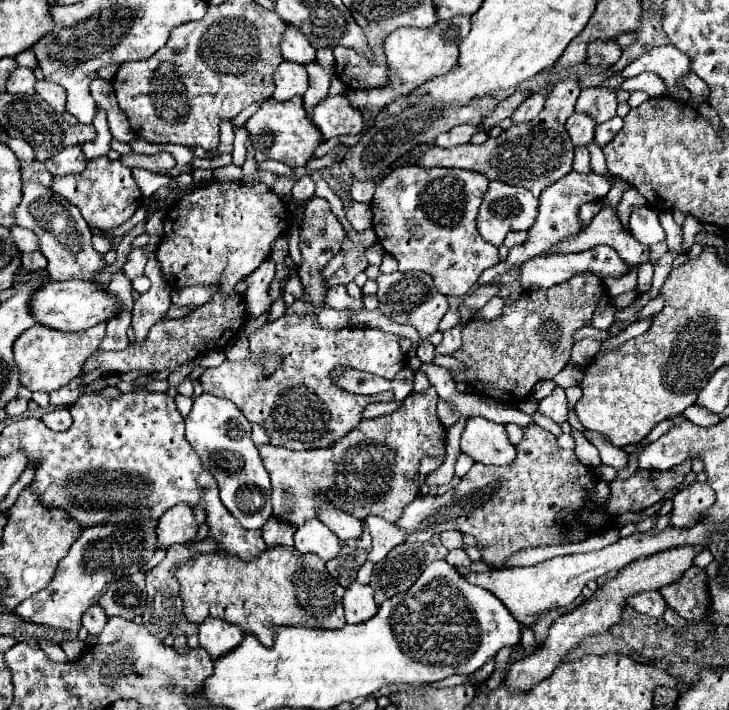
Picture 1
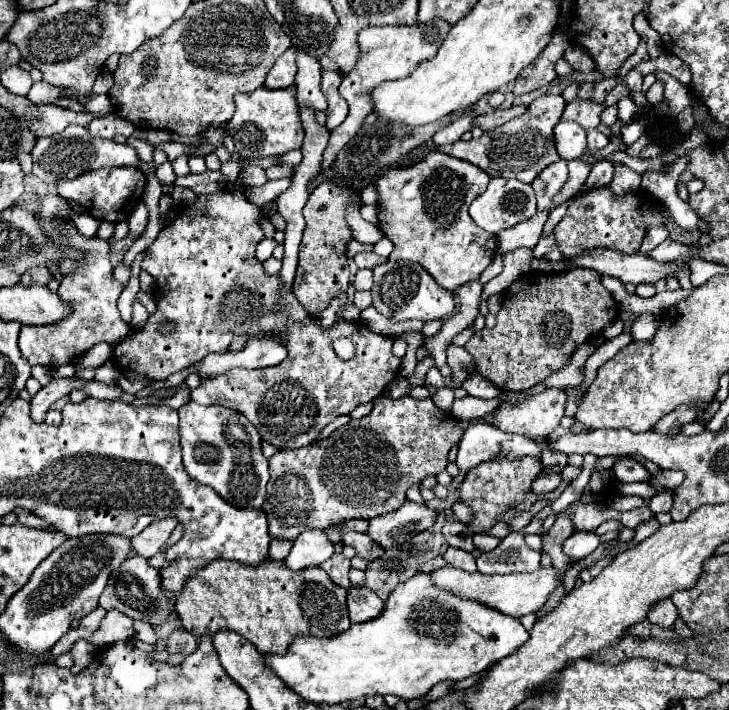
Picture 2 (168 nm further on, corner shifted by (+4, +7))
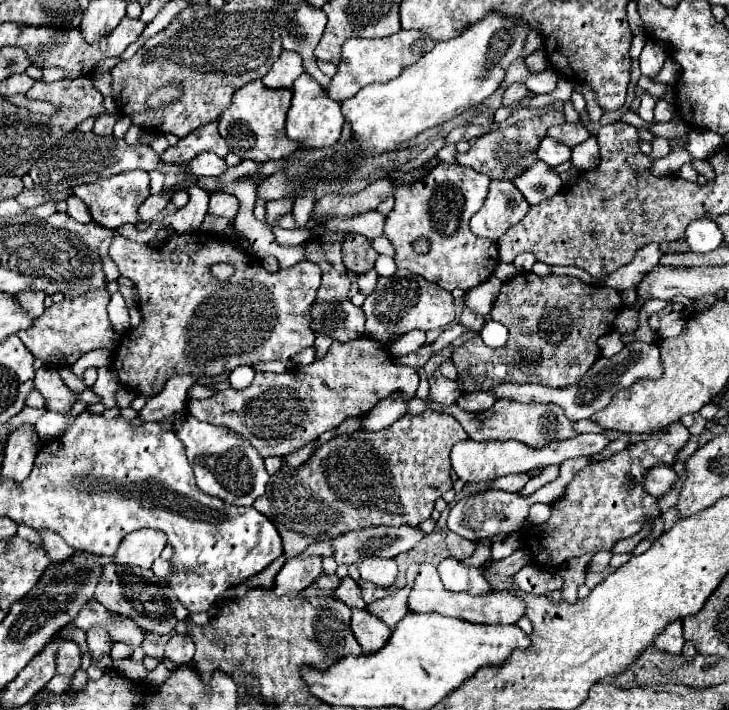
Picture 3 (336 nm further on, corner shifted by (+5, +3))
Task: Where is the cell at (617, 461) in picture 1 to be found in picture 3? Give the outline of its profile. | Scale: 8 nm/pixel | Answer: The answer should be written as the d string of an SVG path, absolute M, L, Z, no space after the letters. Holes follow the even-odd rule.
M653 467L653 469L647 469L645 475L643 475L643 489L653 495L653 497L659 497L663 493L669 491L669 487L673 485L673 481L677 479L677 473L673 471L673 467Z

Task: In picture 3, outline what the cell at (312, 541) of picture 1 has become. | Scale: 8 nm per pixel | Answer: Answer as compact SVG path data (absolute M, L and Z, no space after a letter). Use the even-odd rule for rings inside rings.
M291 557L275 577L273 591L275 595L291 595L309 587L321 575L321 557Z

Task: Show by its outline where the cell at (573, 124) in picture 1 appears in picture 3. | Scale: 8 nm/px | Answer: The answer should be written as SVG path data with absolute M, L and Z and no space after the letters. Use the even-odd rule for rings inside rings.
M545 137L545 141L537 149L537 157L551 167L557 167L565 161L571 161L571 153L573 153L573 149L569 145L559 143L553 137Z

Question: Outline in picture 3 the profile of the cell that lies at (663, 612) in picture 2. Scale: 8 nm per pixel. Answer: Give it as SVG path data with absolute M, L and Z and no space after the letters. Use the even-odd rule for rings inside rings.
M671 621L655 637L653 645L657 645L661 651L667 651L667 653L681 653L683 643L685 643L685 639L683 639L683 631L681 631L681 621Z

